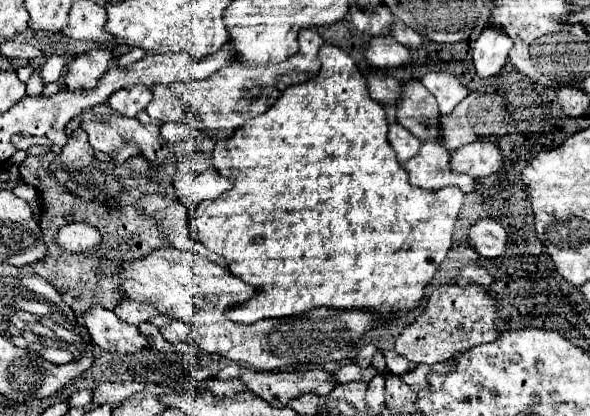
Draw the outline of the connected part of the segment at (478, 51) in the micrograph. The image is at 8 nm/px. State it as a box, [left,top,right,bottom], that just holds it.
[473,25,511,79]

